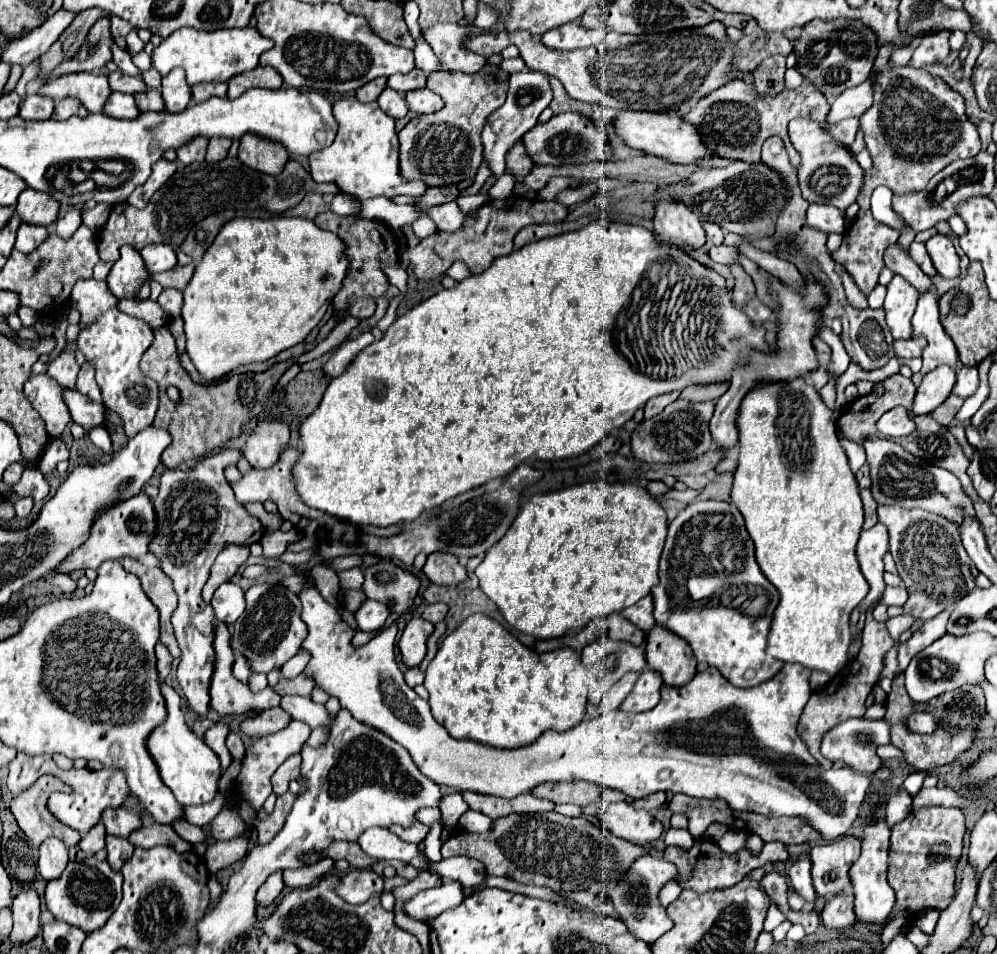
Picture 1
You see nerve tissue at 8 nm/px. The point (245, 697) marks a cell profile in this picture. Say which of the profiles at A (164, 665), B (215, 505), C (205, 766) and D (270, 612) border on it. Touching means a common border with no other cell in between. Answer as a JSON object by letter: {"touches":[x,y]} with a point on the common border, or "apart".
{"A":"apart","B":{"touches":[213,663]},"C":"apart","D":{"touches":[230,644]}}

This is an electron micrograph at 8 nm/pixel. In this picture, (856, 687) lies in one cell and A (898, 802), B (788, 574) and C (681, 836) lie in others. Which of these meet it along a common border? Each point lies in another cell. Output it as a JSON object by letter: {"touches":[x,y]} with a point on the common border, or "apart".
{"A":"apart","B":{"touches":[841,670]},"C":"apart"}

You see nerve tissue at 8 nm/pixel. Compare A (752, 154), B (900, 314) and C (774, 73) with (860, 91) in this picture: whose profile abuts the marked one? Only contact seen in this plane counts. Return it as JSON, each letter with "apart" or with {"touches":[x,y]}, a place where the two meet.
{"A":{"touches":[827,112]},"B":"apart","C":"apart"}

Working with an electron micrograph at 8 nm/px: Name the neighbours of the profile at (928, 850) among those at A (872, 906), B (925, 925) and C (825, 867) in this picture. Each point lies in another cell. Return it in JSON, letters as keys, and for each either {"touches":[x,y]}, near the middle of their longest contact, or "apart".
{"A":{"touches":[890,883]},"B":{"touches":[928,908]},"C":"apart"}

